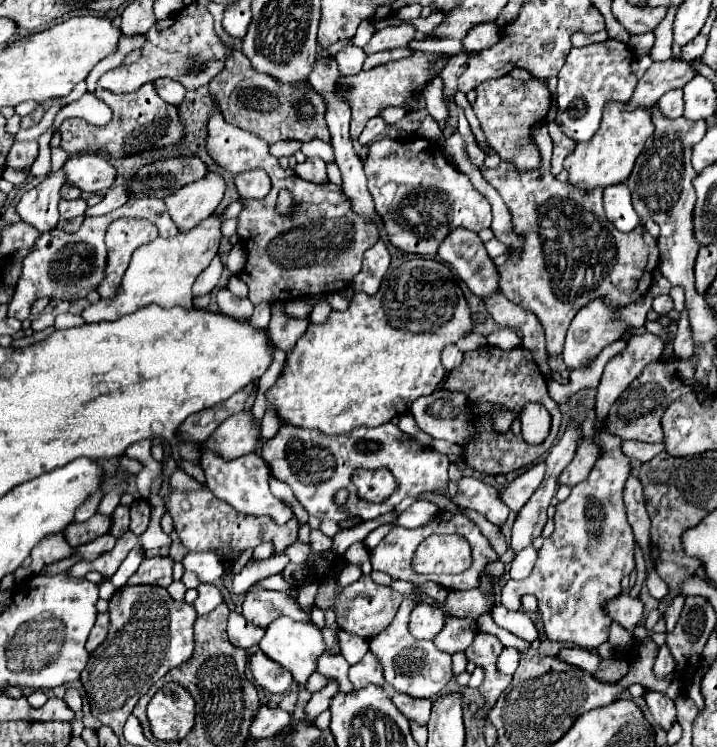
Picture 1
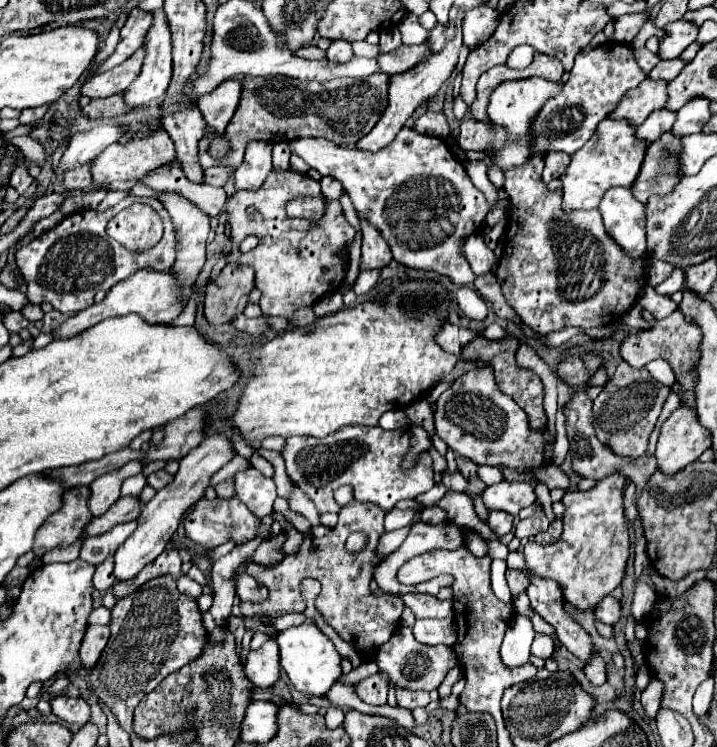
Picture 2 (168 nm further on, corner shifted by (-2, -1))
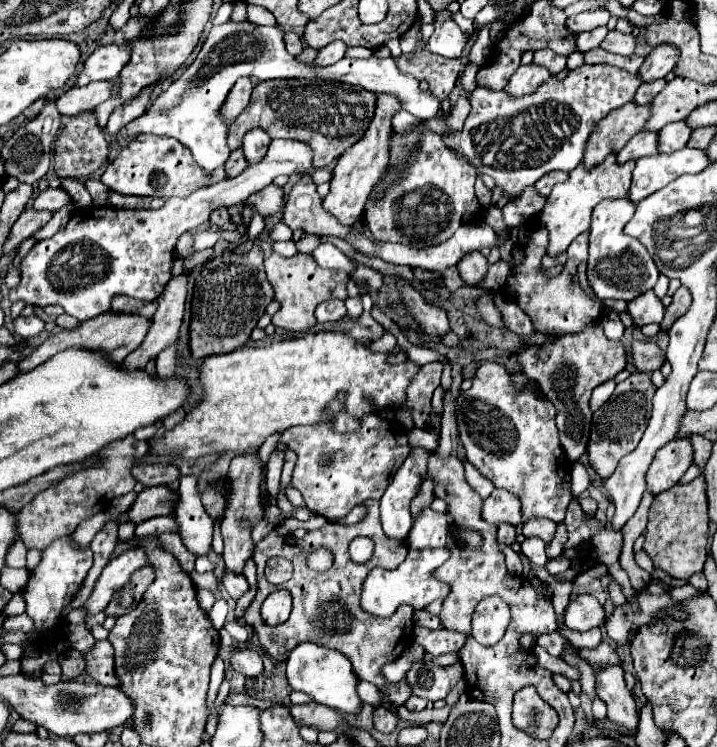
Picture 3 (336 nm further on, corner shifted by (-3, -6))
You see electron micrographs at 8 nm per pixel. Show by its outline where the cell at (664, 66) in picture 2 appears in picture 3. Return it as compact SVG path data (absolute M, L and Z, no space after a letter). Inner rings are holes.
M655 79L655 81L649 81L649 83L643 83L639 89L637 89L637 95L635 95L635 103L639 105L645 105L645 103L651 103L653 97L665 87L665 79Z

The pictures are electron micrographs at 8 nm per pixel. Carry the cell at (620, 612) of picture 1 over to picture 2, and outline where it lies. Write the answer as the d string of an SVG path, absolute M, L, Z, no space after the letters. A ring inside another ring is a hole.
M606 596L596 608L594 608L594 618L604 622L604 624L614 624L620 618L620 600Z

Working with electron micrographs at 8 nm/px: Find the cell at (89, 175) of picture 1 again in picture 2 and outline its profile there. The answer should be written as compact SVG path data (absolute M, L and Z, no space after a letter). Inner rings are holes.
M160 128L156 132L150 132L146 136L140 138L132 138L126 144L112 144L108 146L108 150L104 150L92 164L92 176L94 176L94 184L98 186L106 186L114 180L142 180L144 176L148 176L150 172L158 170L160 166L168 166L176 160L176 150L174 144L170 142L170 136Z

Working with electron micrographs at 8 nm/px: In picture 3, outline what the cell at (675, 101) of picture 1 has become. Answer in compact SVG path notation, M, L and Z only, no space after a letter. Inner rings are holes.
M639 131L617 155L619 163L657 153L657 131Z

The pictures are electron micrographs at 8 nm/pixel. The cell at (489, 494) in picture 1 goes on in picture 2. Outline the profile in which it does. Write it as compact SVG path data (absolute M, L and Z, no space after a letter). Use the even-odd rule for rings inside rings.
M492 510L490 512L490 518L488 518L488 526L494 530L494 534L504 536L504 534L508 534L512 530L514 518L510 514L500 512L500 510Z

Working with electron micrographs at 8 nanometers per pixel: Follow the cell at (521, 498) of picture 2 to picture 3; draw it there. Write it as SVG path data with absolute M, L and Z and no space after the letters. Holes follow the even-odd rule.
M495 489L483 501L481 515L491 525L499 525L499 523L519 525L521 523L521 501L505 489Z

